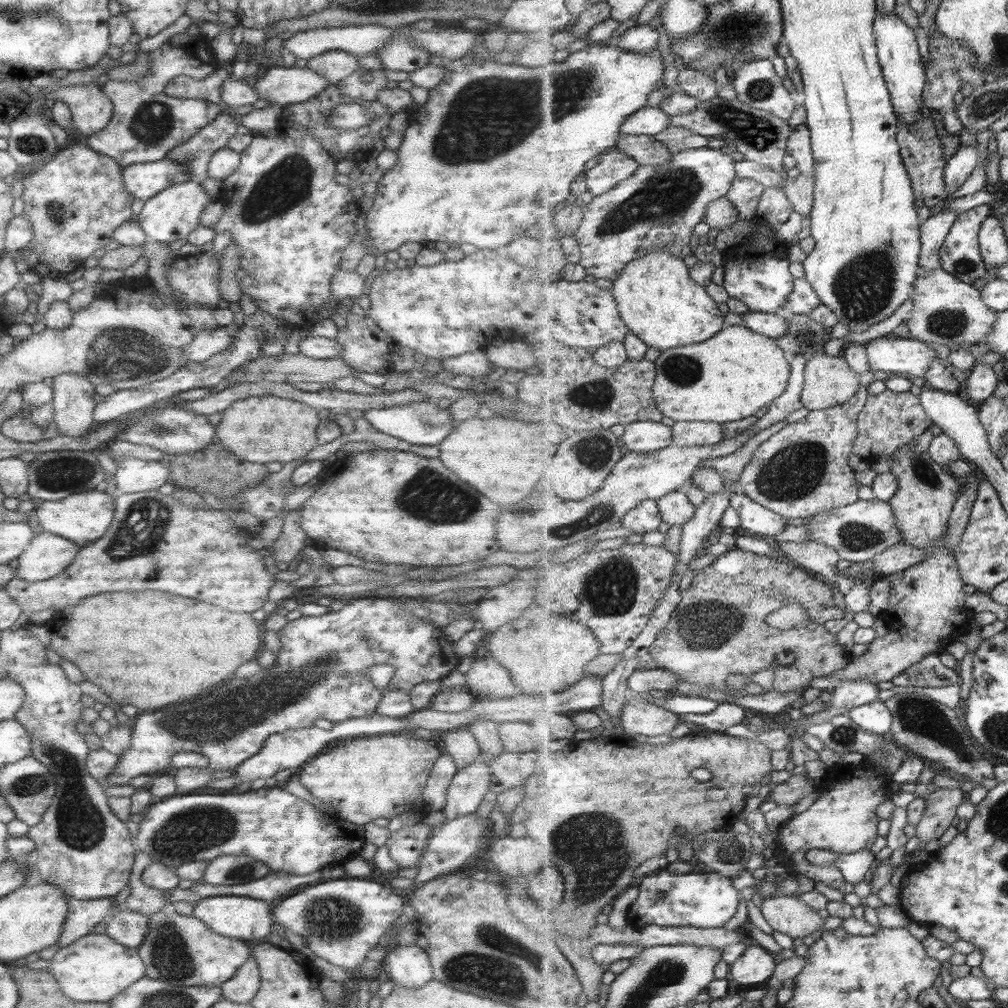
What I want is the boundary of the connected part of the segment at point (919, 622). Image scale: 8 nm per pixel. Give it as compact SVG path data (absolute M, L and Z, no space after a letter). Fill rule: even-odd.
M904 444L894 454L892 473L899 481L897 494L891 498L889 504L894 509L899 528L902 530L904 542L915 548L926 548L928 557L919 564L904 570L885 576L892 582L890 605L884 613L887 623L887 633L883 637L877 637L864 653L856 651L846 667L835 671L830 676L844 681L866 680L866 682L889 682L903 671L921 662L930 654L940 654L945 651L947 644L953 640L960 640L962 635L971 630L975 611L968 609L966 604L965 581L958 560L953 549L946 547L946 530L951 518L955 503L962 494L963 486L957 482L955 475L947 470L946 465L939 464L929 451L916 453L916 448L911 444Z

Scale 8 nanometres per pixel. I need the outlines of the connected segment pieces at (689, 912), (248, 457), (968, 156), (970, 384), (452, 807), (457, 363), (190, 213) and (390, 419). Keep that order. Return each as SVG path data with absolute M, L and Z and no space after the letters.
M663 868L647 874L635 884L639 895L627 910L627 922L637 929L649 925L723 927L731 918L735 918L741 902L739 890L733 886L733 878L715 871L695 869L693 872L675 875Z
M251 396L232 402L221 411L215 437L231 454L243 462L291 462L301 460L316 445L316 428L320 419L314 408L276 396Z
M959 146L944 168L948 192L959 190L967 182L967 178L973 174L979 162L980 156L977 146Z
M978 363L971 372L963 376L964 387L962 394L970 402L982 404L999 386L1000 380L993 366Z
M480 759L465 769L456 770L446 788L444 805L440 810L445 814L445 820L475 812L488 791L489 784L491 774L488 764Z
M483 350L469 351L440 362L446 372L453 375L469 376L475 380L487 376L493 370Z
M193 180L171 184L155 196L148 198L134 218L143 232L144 243L171 244L186 238L191 230L199 226L199 214L209 199L211 197L201 188L200 183Z
M422 400L391 408L368 408L359 413L375 430L392 436L397 440L417 446L435 446L451 432L455 422L449 416L448 409L438 408L435 402Z

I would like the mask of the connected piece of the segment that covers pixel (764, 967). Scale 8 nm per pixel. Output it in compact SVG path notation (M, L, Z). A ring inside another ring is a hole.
M749 943L744 955L730 965L729 969L733 981L738 985L765 986L779 961L774 953Z

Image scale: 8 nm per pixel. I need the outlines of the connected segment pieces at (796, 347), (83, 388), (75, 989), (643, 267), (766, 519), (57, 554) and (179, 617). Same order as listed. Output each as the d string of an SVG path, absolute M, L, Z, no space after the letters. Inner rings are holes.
M787 314L787 320L788 333L777 340L791 360L801 354L809 362L815 354L825 354L831 328L815 322L810 314Z
M58 374L53 377L51 422L67 438L78 438L95 427L92 410L96 405L94 387L86 377Z
M91 932L89 935L78 938L69 946L57 949L49 960L47 971L51 972L51 976L57 980L59 992L65 998L69 998L73 1002L107 1002L107 1000L111 1000L111 996L122 992L131 983L144 976L144 964L139 958L136 949L125 948L122 944L117 944L105 933L95 934Z
M668 251L655 252L630 263L617 281L612 282L611 292L618 300L622 319L626 321L631 332L646 342L650 347L662 352L673 347L687 346L705 342L723 330L724 313L705 287L691 279L689 266L683 259L671 255Z
M743 492L731 496L731 506L737 510L741 526L739 532L756 536L774 536L787 528L787 519L750 500Z
M39 531L14 560L14 576L27 583L47 580L71 564L78 550L60 536Z
M104 592L99 596L93 594L73 606L66 606L63 610L56 611L53 619L57 619L57 622L61 620L63 624L55 631L50 630L50 643L47 648L53 650L57 656L75 664L82 674L82 680L95 684L101 693L109 697L109 700L120 706L134 706L138 710L157 710L167 704L191 700L191 698L203 694L203 690L209 690L209 688L221 684L223 680L229 680L233 676L235 668L241 666L243 662L255 659L262 647L262 641L259 639L259 623L251 617L250 613L223 612L211 604L201 604L201 602L195 602L189 598L181 598L181 596L167 596L163 592L133 592L133 594L131 592L105 594Z

